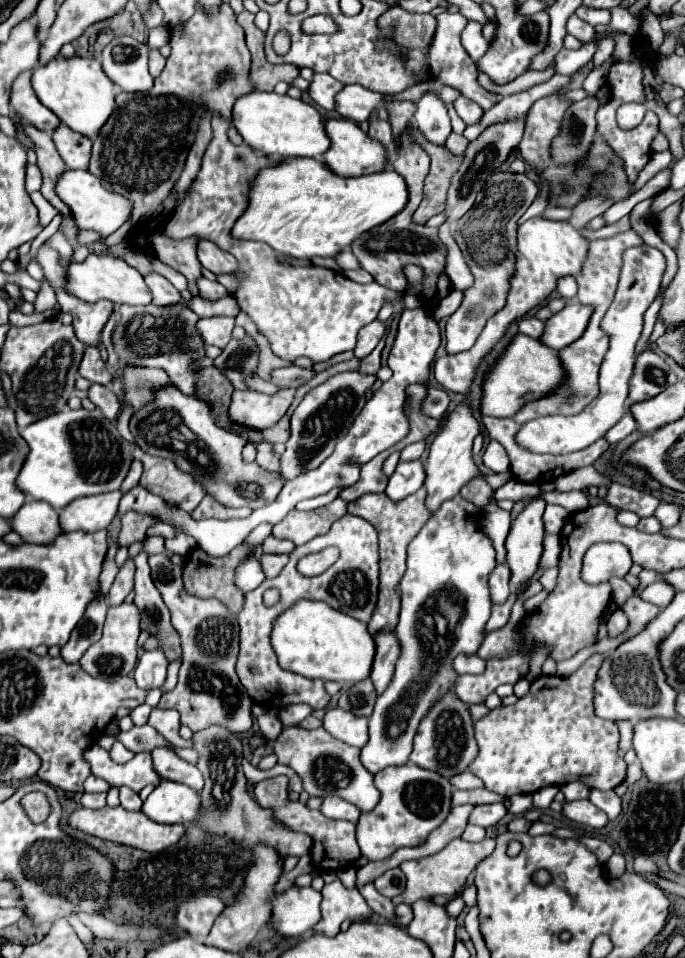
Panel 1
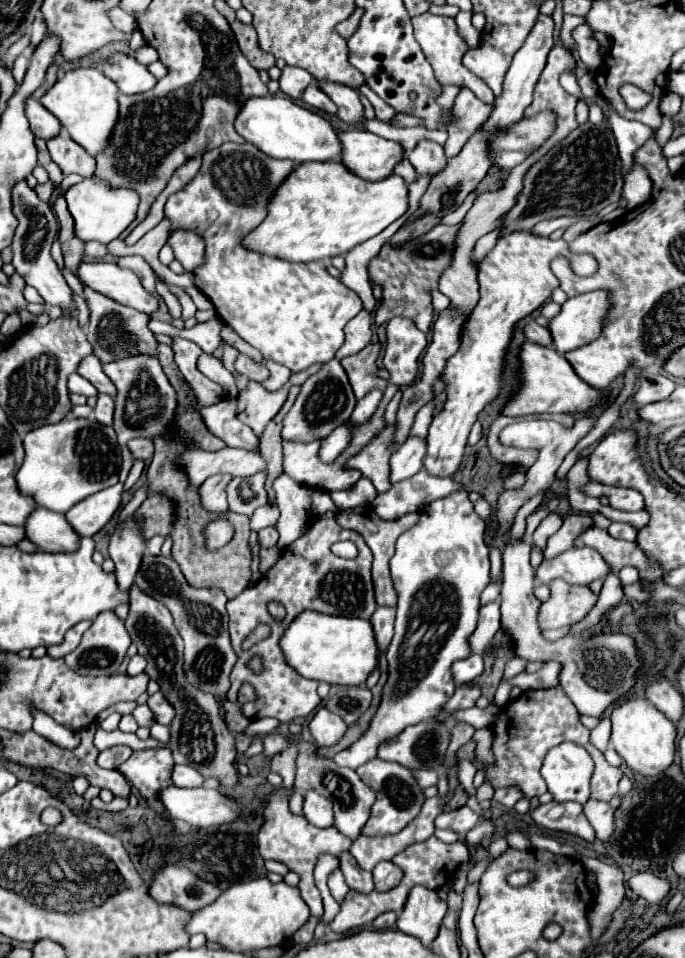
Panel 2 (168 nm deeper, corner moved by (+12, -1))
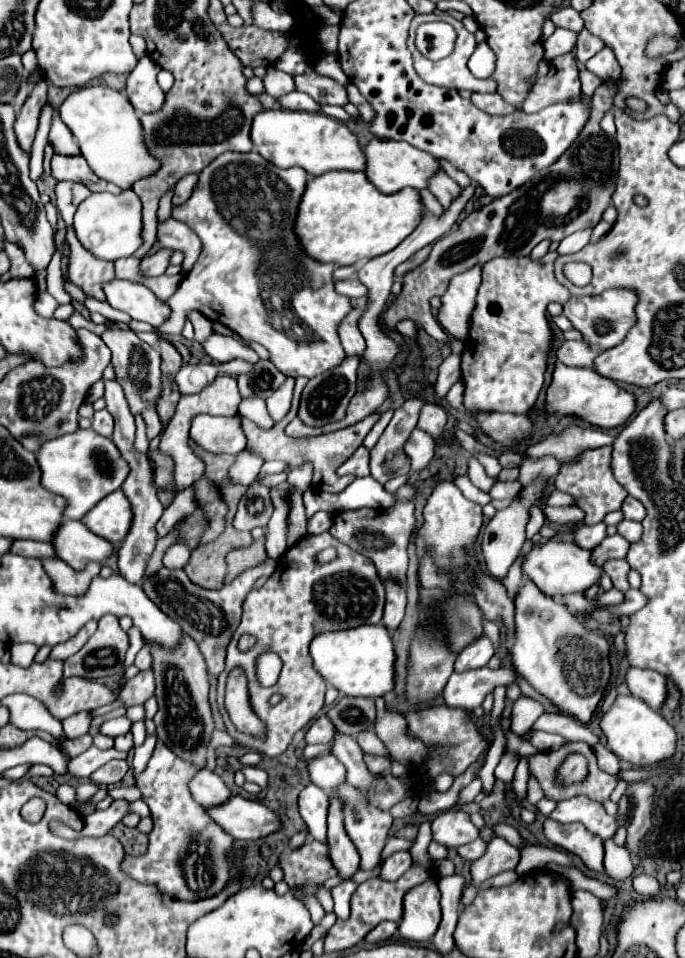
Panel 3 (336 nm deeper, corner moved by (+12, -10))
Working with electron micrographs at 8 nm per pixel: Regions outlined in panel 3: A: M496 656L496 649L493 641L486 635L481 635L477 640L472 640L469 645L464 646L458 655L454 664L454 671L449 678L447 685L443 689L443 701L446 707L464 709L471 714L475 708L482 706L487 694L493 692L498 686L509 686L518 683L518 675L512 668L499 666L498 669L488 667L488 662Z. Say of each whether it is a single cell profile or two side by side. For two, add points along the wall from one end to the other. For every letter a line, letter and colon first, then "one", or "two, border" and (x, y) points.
A: two, border (487, 666), (470, 669), (453, 671)

